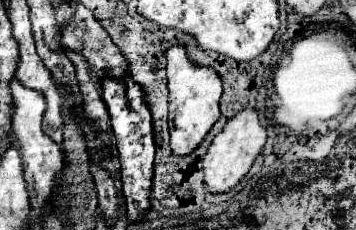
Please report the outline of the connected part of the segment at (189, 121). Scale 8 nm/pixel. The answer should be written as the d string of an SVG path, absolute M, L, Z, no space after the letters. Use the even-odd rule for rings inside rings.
M183 47L167 49L167 81L169 81L169 131L171 131L171 151L175 155L191 155L209 129L219 121L219 99L221 99L221 79L209 67L193 65Z

